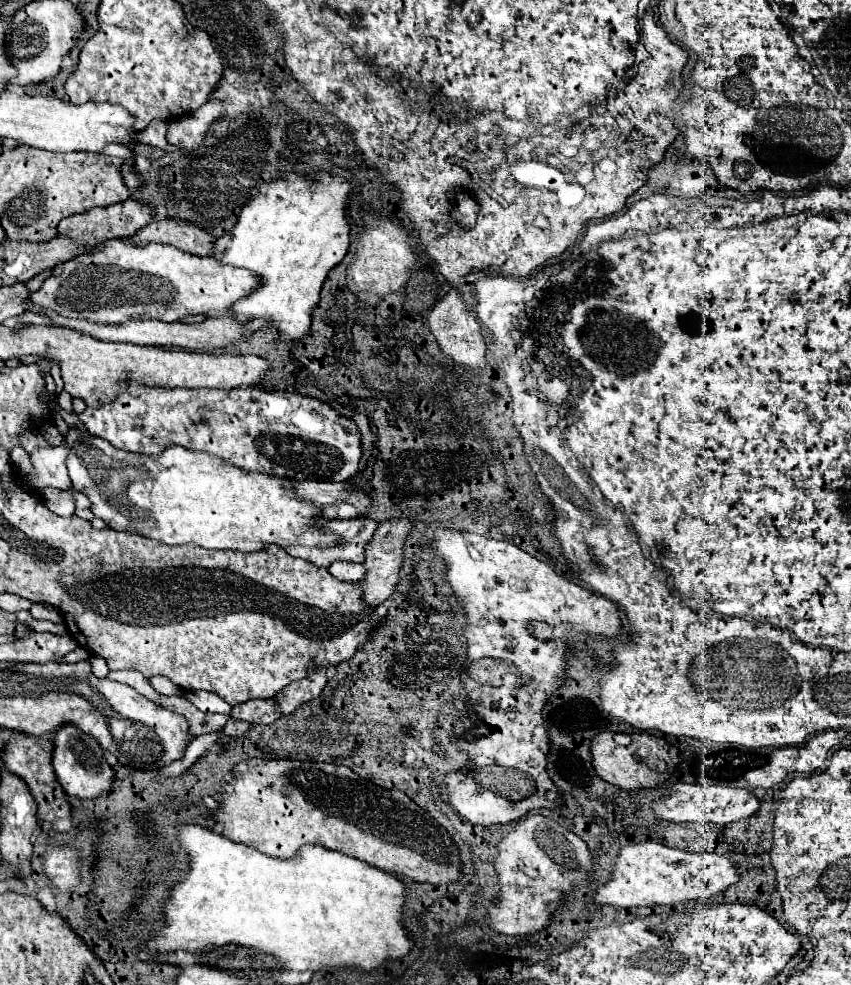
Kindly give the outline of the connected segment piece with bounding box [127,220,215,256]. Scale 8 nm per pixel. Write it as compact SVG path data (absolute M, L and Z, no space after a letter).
M159 220L143 226L137 230L135 236L127 238L129 242L135 244L147 244L147 242L161 242L161 244L171 244L183 252L195 254L195 256L211 256L213 242L215 238L189 224L189 222L173 222L173 220Z

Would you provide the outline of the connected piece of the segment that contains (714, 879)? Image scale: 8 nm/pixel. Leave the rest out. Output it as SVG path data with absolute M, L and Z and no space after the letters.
M639 842L621 846L613 862L609 880L593 892L591 900L615 908L671 906L675 902L711 898L735 882L737 882L735 866L715 852L695 854L675 850L657 842Z

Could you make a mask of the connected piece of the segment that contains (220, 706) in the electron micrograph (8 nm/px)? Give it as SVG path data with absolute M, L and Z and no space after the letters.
M186 691L185 697L205 713L229 714L232 706L214 693L207 691Z

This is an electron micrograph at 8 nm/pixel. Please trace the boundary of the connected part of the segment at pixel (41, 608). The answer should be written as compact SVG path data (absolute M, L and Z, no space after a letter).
M33 604L33 608L29 610L35 618L39 620L49 620L49 622L65 622L63 614L59 608L55 606L45 606L45 604Z

